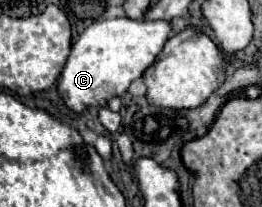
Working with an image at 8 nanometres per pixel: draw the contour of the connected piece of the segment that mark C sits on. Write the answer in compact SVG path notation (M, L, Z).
M127 17L101 19L91 23L77 41L71 45L71 53L63 63L57 93L61 101L75 113L87 107L103 107L109 99L121 97L133 79L155 61L169 37L169 21L133 21Z

